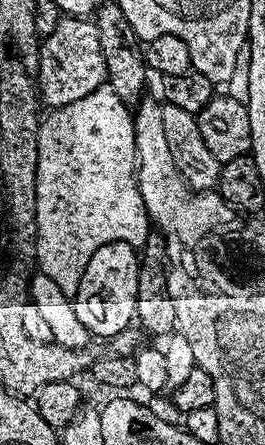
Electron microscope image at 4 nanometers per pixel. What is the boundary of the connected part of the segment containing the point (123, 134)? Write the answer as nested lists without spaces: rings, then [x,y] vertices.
[[[103,86],[92,94],[88,94],[88,98],[63,108],[53,109],[49,115],[50,117],[47,120],[45,117],[38,125],[38,169],[36,170],[36,222],[38,223],[38,239],[36,241],[36,261],[38,260],[39,266],[42,267],[39,268],[41,275],[52,278],[52,282],[56,282],[56,286],[60,286],[60,290],[64,290],[66,296],[73,297],[80,286],[80,278],[84,274],[84,270],[97,248],[110,244],[114,240],[122,240],[126,244],[131,244],[135,250],[141,249],[142,245],[146,242],[147,236],[152,231],[152,225],[150,217],[146,214],[144,202],[140,198],[140,190],[138,189],[138,181],[136,179],[134,118],[131,109],[124,102],[120,102],[120,98],[116,98],[116,94],[110,87]]]

